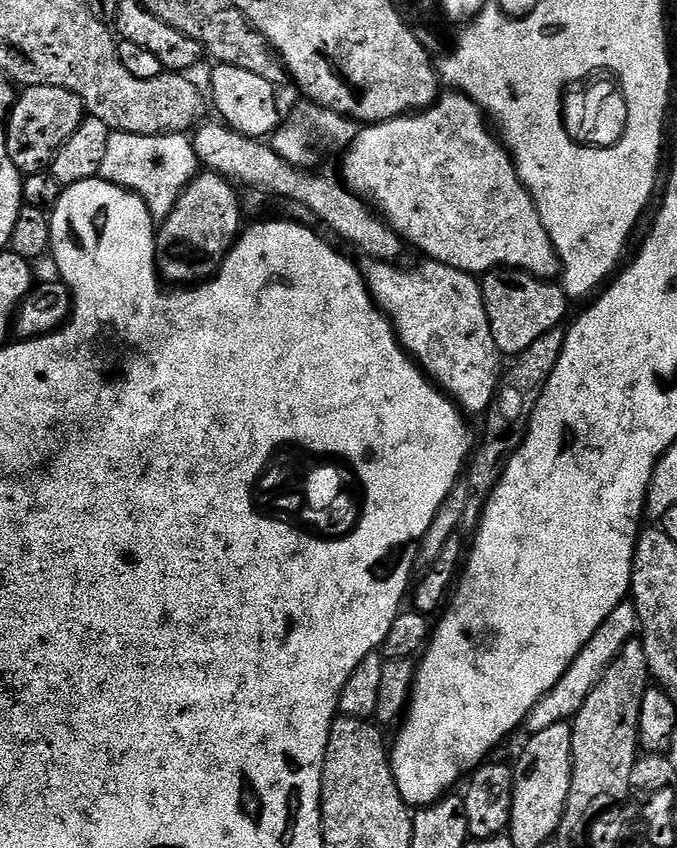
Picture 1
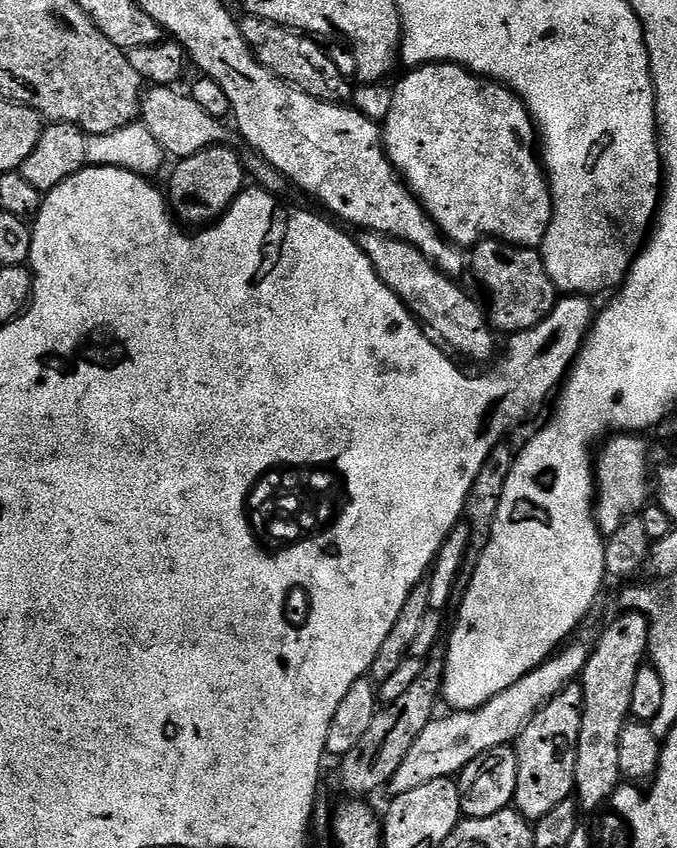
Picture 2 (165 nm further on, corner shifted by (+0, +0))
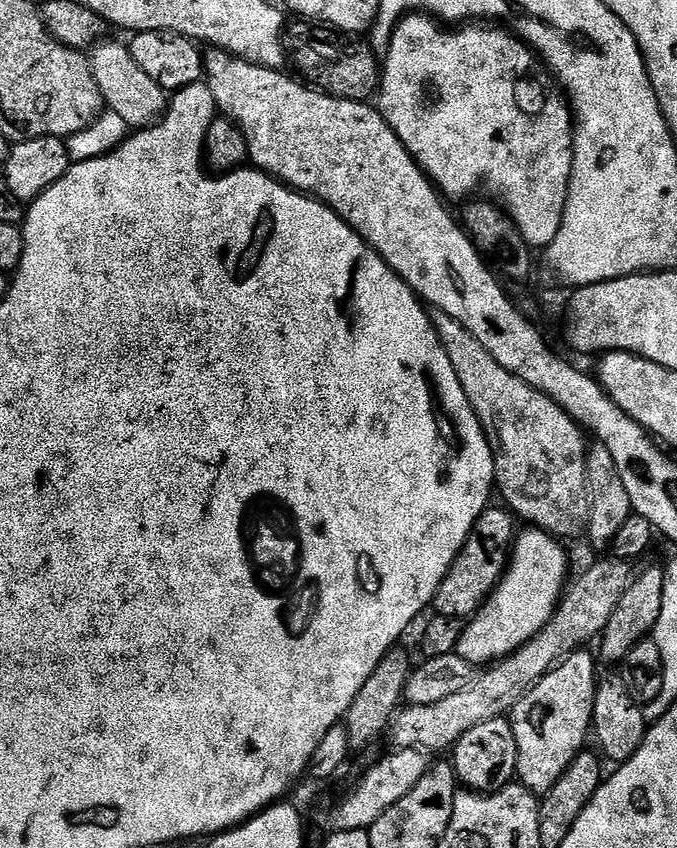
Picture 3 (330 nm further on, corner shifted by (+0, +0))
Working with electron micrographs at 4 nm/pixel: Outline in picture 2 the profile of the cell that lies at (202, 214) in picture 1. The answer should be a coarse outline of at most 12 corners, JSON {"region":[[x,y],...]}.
{"region":[[229,146],[185,156],[166,187],[184,226],[220,219],[245,191]]}

